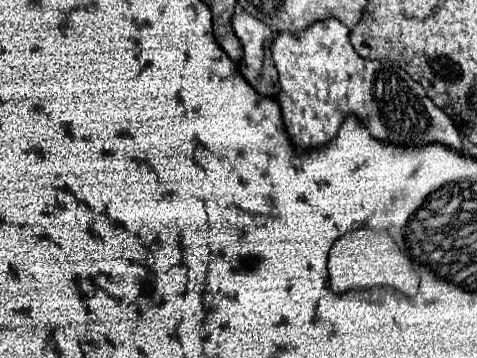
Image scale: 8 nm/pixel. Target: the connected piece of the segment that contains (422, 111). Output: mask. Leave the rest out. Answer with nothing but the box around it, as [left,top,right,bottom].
[271,18,461,150]

